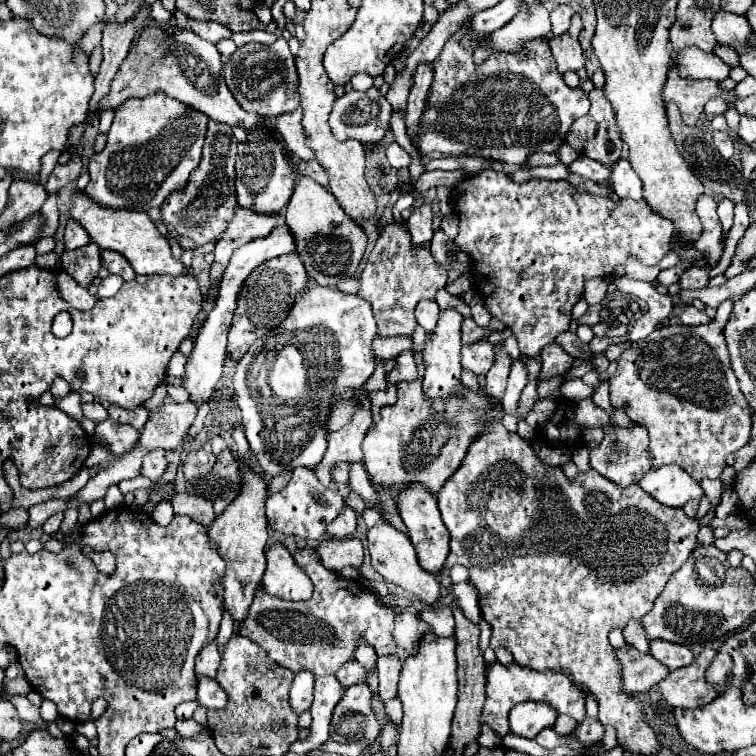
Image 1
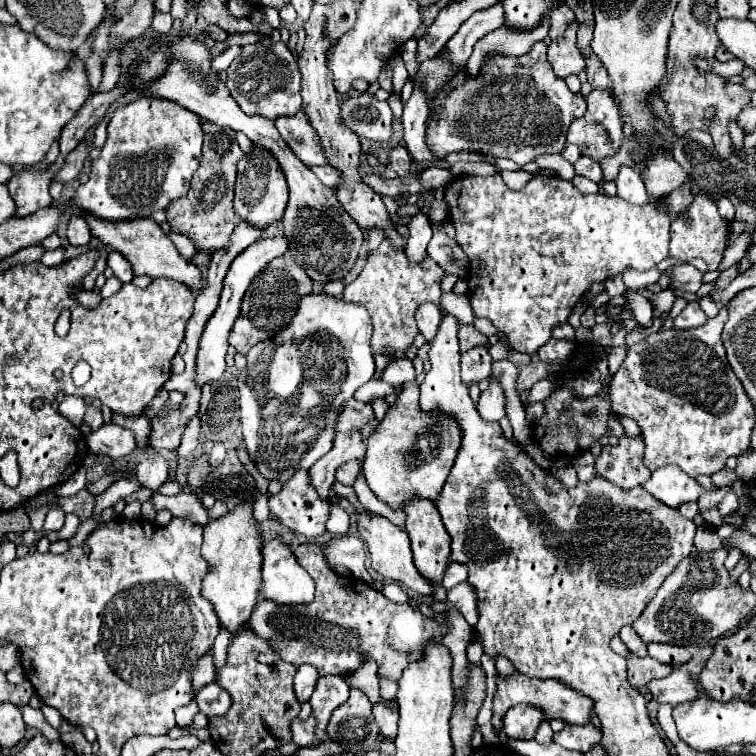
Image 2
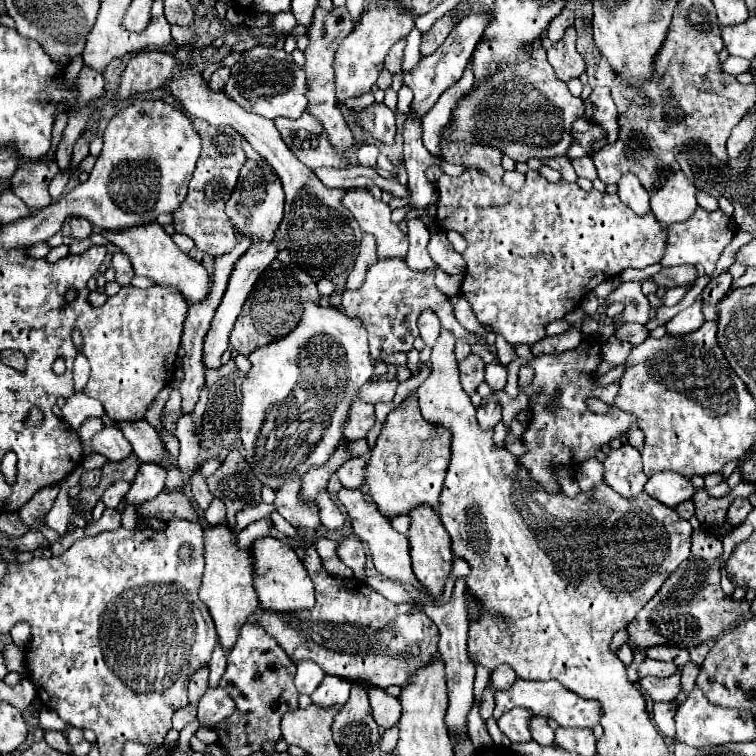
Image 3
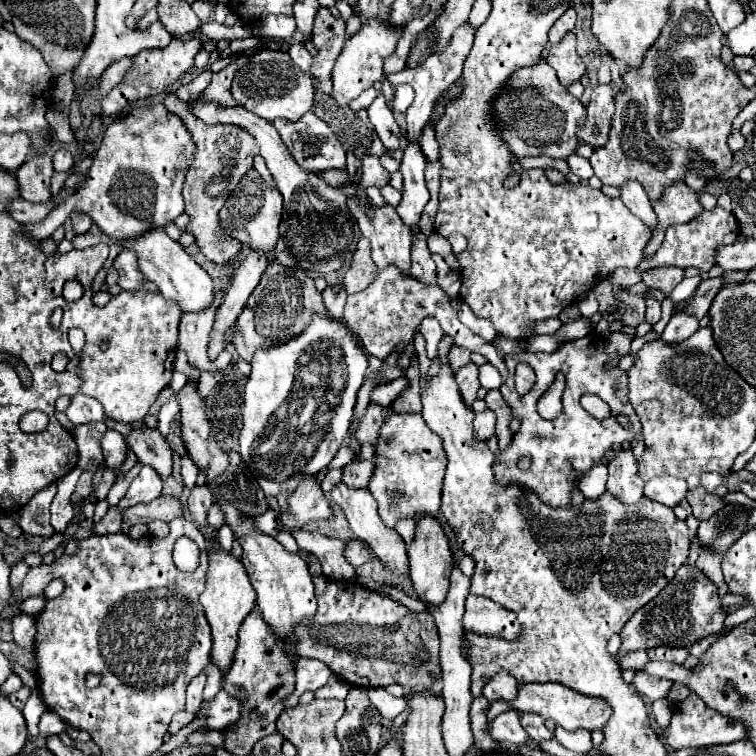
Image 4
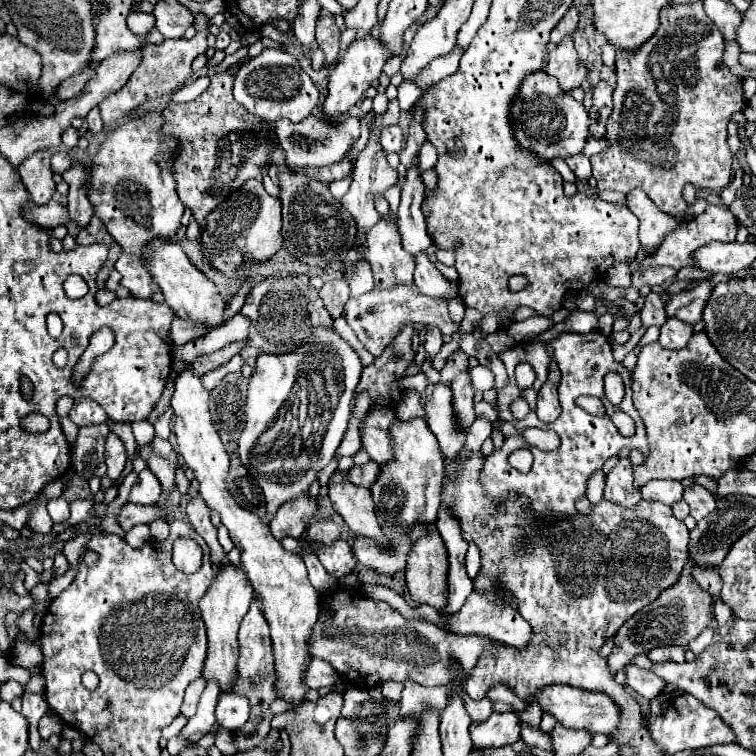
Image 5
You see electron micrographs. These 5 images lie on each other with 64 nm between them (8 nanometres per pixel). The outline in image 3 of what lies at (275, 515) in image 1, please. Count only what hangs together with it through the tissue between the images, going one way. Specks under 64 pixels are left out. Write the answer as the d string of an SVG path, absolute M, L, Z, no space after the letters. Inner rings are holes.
M300 480L288 482L288 486L282 486L276 492L274 506L292 526L314 530L320 526L320 518L316 514L316 508L308 506L308 504L300 504L298 492L300 492Z

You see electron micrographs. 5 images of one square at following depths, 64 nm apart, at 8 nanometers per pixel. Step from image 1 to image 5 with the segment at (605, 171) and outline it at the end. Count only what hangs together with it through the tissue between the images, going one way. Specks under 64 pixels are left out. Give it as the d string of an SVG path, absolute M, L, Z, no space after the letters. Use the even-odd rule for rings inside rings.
M576 154L576 158L568 158L566 164L570 166L570 170L576 174L578 180L588 180L592 176L590 170L590 158L584 154Z

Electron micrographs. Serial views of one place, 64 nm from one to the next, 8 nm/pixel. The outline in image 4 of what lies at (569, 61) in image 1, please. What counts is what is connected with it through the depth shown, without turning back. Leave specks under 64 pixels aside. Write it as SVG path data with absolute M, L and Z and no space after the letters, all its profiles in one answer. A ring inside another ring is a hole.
M568 32L558 46L550 48L546 62L556 70L560 84L564 84L566 88L578 82L584 74L584 62L576 54L576 36L572 32Z

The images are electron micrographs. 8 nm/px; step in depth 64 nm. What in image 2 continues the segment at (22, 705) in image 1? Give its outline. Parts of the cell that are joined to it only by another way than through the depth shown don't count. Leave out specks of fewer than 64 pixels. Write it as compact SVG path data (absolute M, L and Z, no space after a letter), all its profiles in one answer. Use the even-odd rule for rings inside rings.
M24 706L24 708L20 708L20 712L22 712L22 716L24 716L26 726L32 726L32 728L40 730L48 740L60 740L60 732L58 732L56 728L52 728L52 726L44 720L44 716L42 716L42 710L40 710L40 708Z

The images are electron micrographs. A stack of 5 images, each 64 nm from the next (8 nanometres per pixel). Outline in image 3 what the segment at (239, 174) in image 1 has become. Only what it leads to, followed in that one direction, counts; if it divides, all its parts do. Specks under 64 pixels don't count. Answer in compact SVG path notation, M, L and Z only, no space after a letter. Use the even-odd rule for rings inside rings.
M248 160L240 170L240 182L236 184L236 190L226 202L226 214L232 220L236 234L248 236L252 244L274 242L274 234L284 214L284 192L276 174L272 174L268 166L262 168L256 162Z

